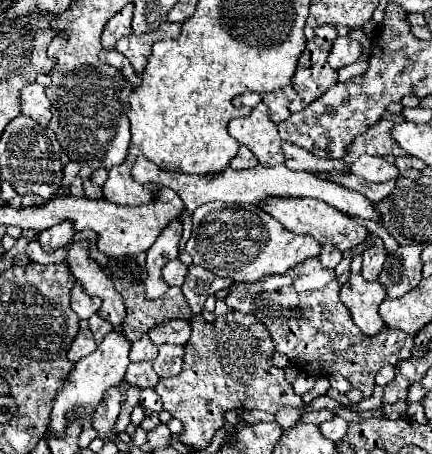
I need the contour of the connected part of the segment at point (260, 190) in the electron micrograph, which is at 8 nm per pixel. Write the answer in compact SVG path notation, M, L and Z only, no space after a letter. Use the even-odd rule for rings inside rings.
M147 159L147 164L134 165L131 171L132 178L140 184L146 182L154 182L160 186L168 186L172 188L186 204L186 210L192 214L200 204L212 202L212 200L222 200L222 202L244 202L244 204L258 204L262 202L262 198L316 198L322 200L330 206L334 206L336 210L342 210L344 214L350 216L358 216L364 220L372 220L372 222L382 222L382 214L378 214L378 208L374 202L370 202L364 194L358 194L342 184L330 182L330 180L322 180L314 174L308 172L294 172L290 168L286 168L284 164L274 166L274 168L266 168L262 164L258 164L256 168L250 170L232 170L232 168L224 168L216 174L178 174L178 172L170 172L166 168L161 168L158 165Z

